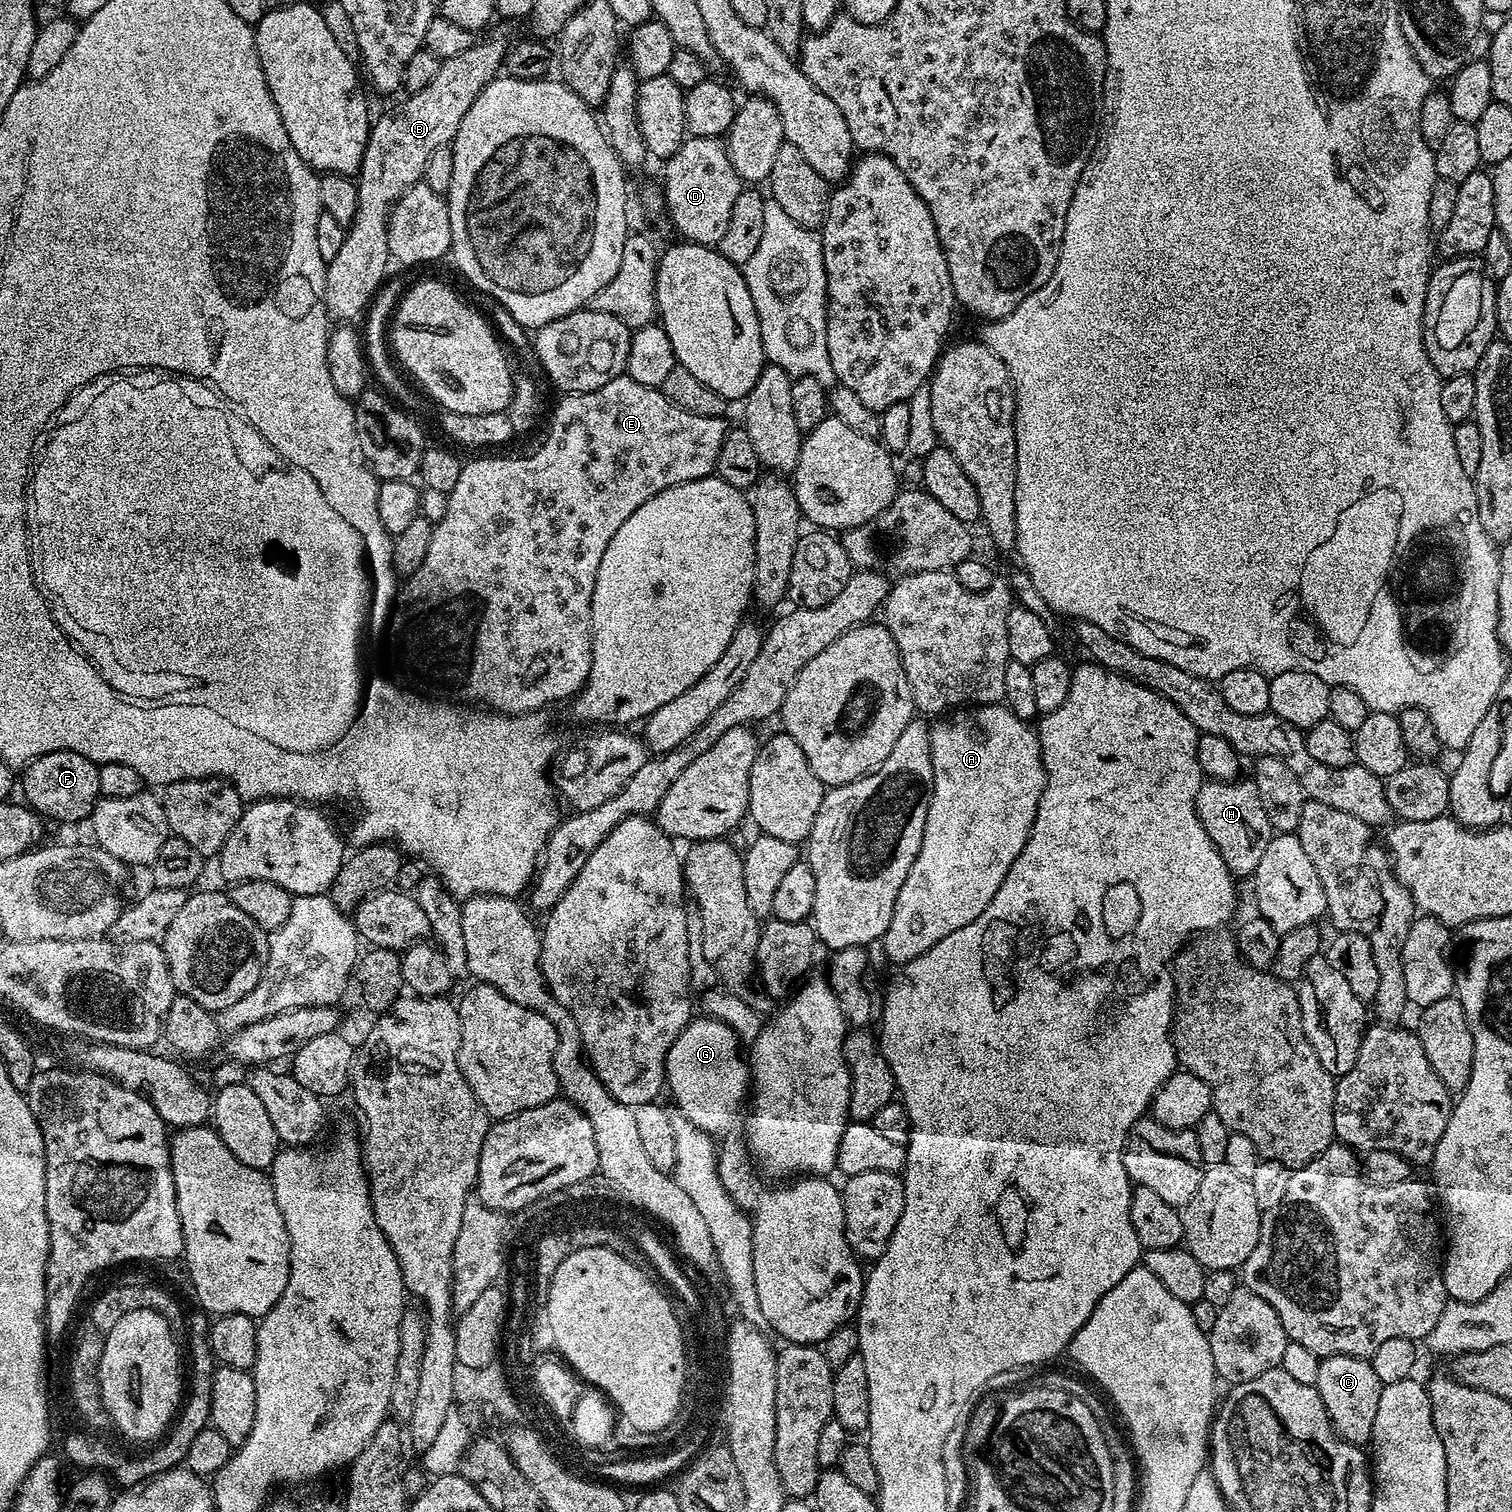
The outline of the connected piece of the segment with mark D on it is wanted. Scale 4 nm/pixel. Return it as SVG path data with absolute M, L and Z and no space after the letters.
M688 136L683 146L667 157L665 164L668 165L664 168L662 191L666 216L672 219L685 241L719 245L742 187L740 175L730 162L727 143L715 136Z

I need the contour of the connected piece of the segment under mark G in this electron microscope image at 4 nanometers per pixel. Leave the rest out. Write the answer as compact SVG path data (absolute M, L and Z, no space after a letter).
M707 1014L701 1017L701 1020L689 1020L682 1034L674 1038L674 1046L670 1046L664 1063L667 1091L672 1091L680 1107L677 1108L679 1115L694 1122L698 1130L715 1140L718 1178L722 1180L722 1186L726 1186L730 1198L734 1198L743 1212L750 1214L754 1246L754 1290L758 1290L758 1306L762 1310L764 1324L772 1327L781 1336L781 1341L789 1344L823 1345L824 1339L831 1332L855 1321L866 1279L862 1268L860 1272L861 1261L846 1238L844 1197L841 1189L837 1185L835 1188L828 1178L806 1176L773 1186L757 1171L748 1155L748 1146L744 1143L745 1101L750 1096L749 1061L740 1057L741 1041L729 1024L714 1020Z

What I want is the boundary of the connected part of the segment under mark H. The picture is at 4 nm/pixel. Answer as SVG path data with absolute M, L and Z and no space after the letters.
M1250 778L1205 779L1196 795L1196 813L1206 834L1210 834L1210 842L1214 842L1222 854L1222 862L1230 869L1233 877L1255 876L1258 862L1274 835L1270 818L1266 818L1266 810L1262 810L1262 798L1258 798L1256 783Z

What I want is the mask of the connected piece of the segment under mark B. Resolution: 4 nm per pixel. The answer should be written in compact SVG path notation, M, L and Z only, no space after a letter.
M484 40L473 42L462 54L454 54L454 58L441 61L437 74L429 85L422 90L407 95L404 102L384 113L377 121L373 121L368 131L366 150L363 151L360 169L356 175L358 206L352 223L347 227L342 247L333 260L327 261L326 290L324 291L324 307L329 317L336 322L352 322L355 316L365 311L372 303L373 297L385 283L384 271L390 265L387 218L391 207L405 190L423 179L426 160L436 149L447 147L458 134L458 126L462 126L462 118L466 118L466 110L474 106L474 98L482 94L482 90L501 75L506 51L506 44L500 40Z

